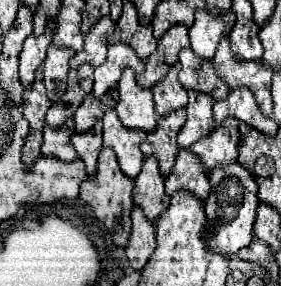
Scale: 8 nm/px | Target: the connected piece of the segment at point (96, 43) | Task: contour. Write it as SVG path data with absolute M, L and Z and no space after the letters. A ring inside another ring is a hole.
M102 16L84 36L84 48L70 60L70 68L78 68L84 62L100 66L106 60L108 36L114 32L114 26L116 24L114 20L110 20L110 16Z

